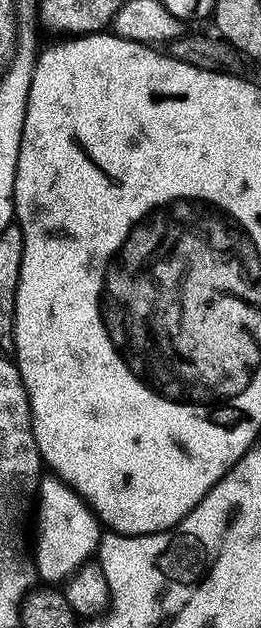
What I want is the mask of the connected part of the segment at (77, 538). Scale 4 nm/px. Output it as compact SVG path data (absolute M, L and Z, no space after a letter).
M47 474L37 489L39 537L33 540L33 563L38 579L43 582L63 582L96 555L101 525L95 513L71 487L58 476Z

